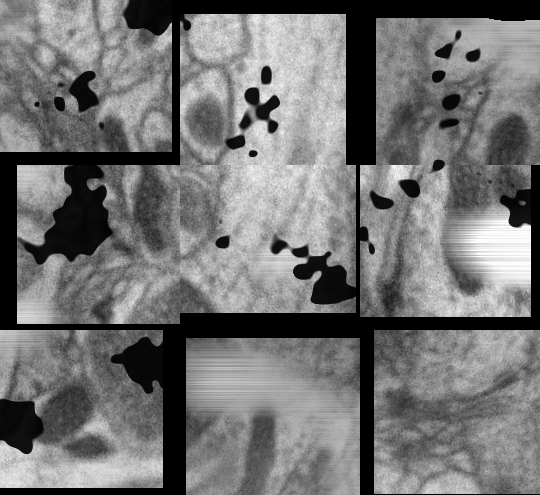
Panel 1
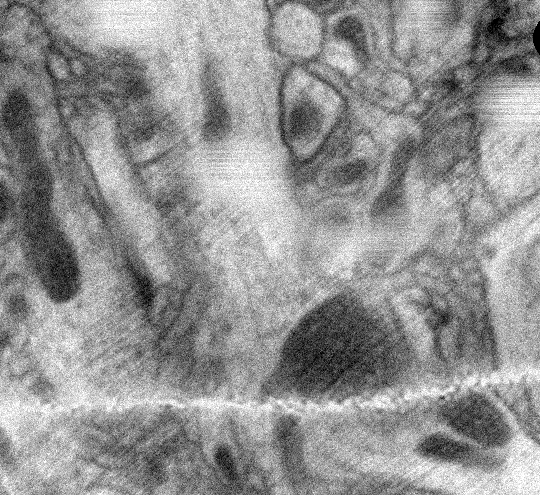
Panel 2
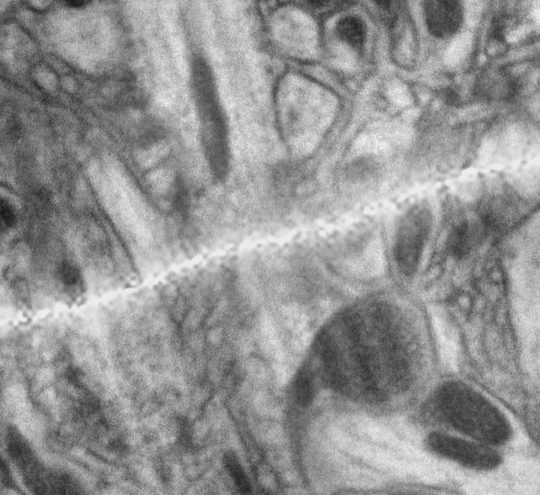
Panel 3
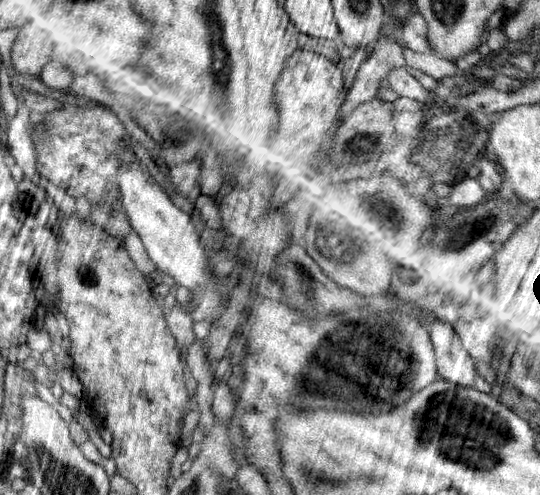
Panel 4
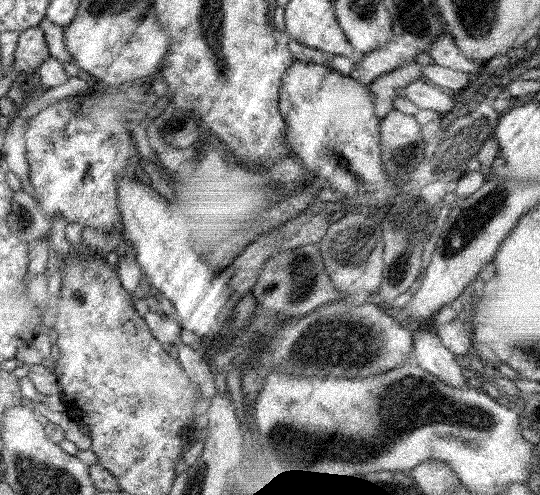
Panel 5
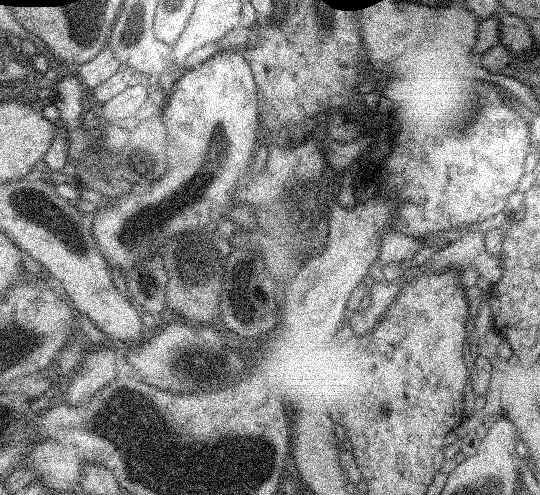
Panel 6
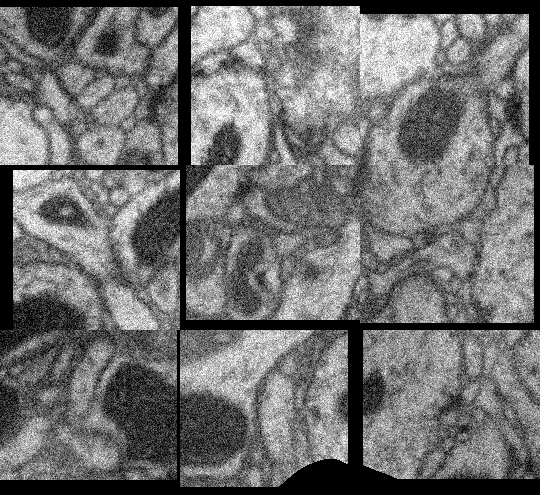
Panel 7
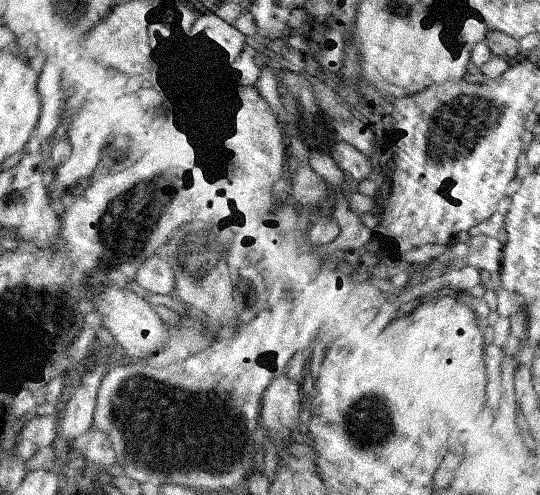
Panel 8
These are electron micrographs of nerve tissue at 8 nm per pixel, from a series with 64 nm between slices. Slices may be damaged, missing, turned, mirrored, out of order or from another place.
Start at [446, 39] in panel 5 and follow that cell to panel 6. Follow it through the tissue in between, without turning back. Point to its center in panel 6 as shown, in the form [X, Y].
[93, 73]

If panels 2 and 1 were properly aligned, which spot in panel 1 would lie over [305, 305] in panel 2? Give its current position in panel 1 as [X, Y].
[211, 289]

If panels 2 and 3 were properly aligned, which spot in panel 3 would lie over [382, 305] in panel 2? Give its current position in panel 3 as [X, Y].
[415, 304]

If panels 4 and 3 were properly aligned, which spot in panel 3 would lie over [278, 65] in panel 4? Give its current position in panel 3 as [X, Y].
[266, 86]

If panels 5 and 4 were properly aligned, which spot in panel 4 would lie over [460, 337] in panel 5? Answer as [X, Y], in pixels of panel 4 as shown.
[479, 341]

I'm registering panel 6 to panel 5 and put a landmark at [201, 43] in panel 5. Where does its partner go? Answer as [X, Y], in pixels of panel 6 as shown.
[338, 39]

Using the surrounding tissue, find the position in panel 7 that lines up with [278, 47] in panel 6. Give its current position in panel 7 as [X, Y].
[298, 67]

